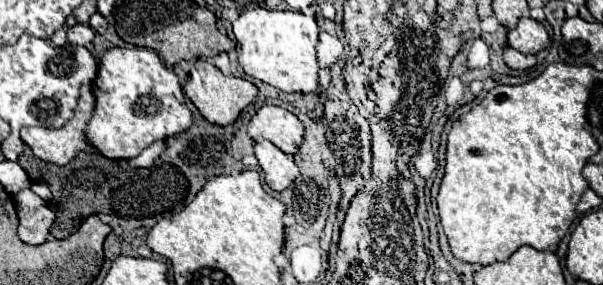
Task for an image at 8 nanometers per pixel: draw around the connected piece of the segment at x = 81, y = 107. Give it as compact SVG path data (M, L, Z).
M81 86L75 114L65 126L55 130L47 130L45 126L21 128L21 140L29 144L37 158L53 162L57 166L67 164L79 150L95 152L95 148L85 140L85 126L91 120L93 108L95 98L91 86Z

